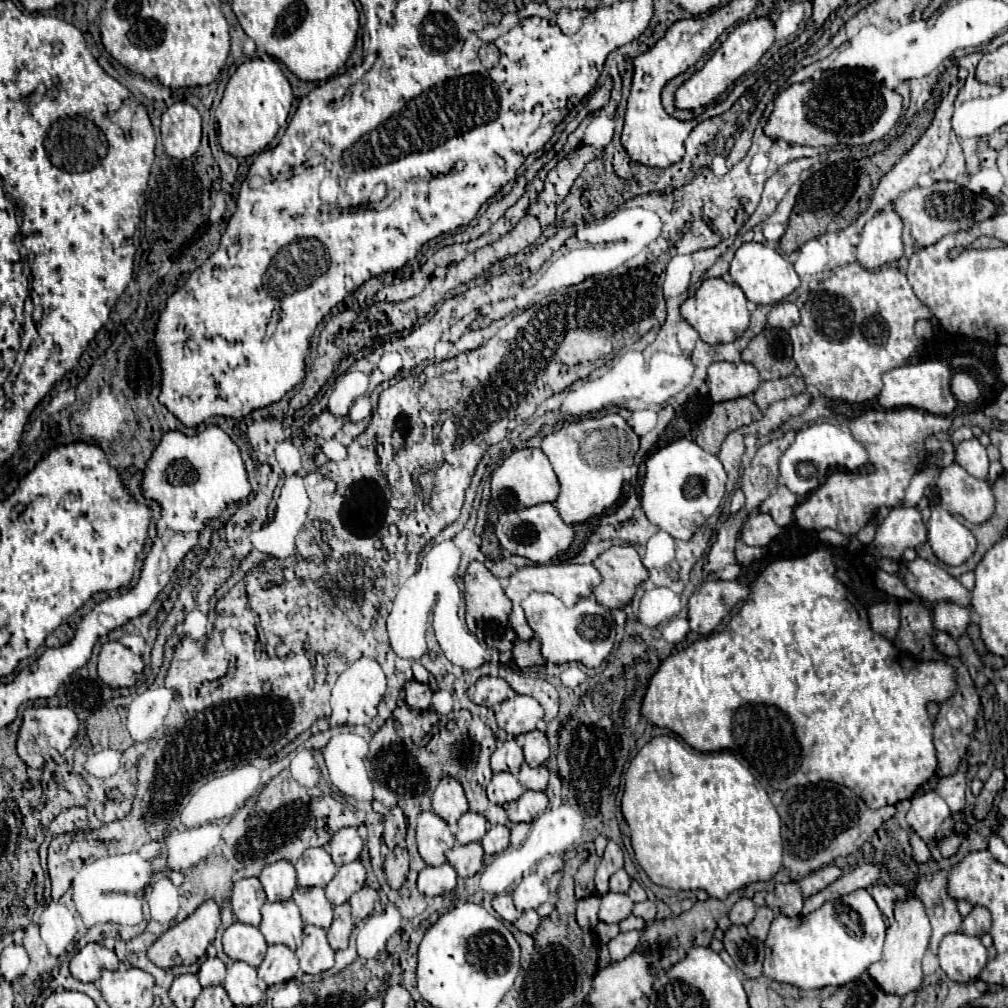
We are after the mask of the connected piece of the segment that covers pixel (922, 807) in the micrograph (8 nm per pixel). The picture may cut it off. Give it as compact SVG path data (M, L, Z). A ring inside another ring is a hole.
M934 792L912 798L912 808L908 810L906 816L908 826L914 828L922 836L922 840L932 838L946 818L948 818L948 806Z

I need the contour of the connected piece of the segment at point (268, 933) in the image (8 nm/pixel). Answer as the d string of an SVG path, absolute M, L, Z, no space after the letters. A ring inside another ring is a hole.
M292 900L286 902L266 902L262 906L260 932L268 944L284 944L296 950L302 944L302 916Z

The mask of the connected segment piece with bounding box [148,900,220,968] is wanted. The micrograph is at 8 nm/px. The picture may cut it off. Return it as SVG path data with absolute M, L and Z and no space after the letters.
M206 900L194 914L190 914L184 922L172 926L168 932L164 932L148 950L148 958L160 966L160 968L174 968L182 964L194 964L198 962L204 954L208 944L214 942L216 930L220 926L220 908L214 900Z

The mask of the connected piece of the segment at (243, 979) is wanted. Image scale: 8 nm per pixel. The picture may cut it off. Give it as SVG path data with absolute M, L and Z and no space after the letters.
M232 962L222 986L236 1006L254 1006L264 996L256 978L256 968L246 962Z

